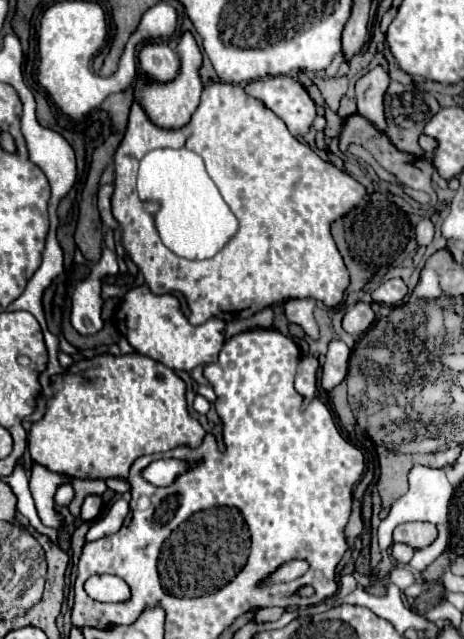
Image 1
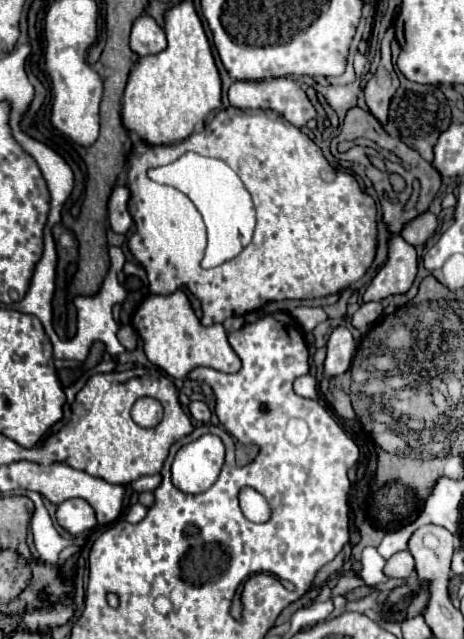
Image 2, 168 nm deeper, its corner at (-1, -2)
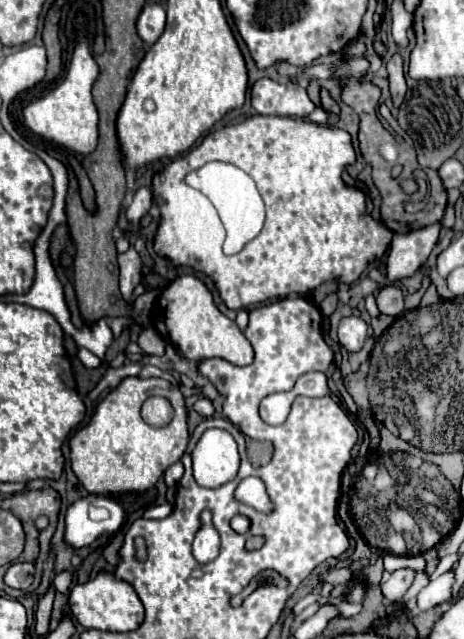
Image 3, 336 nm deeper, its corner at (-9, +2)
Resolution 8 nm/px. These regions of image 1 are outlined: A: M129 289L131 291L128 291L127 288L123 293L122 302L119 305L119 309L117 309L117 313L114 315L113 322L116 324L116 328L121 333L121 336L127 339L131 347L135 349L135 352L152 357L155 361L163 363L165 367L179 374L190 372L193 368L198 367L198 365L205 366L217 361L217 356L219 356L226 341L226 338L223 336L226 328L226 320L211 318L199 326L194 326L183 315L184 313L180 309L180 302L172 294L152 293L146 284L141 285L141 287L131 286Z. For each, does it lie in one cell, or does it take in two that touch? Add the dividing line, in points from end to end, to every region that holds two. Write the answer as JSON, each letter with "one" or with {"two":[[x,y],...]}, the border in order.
{"A":"one"}

